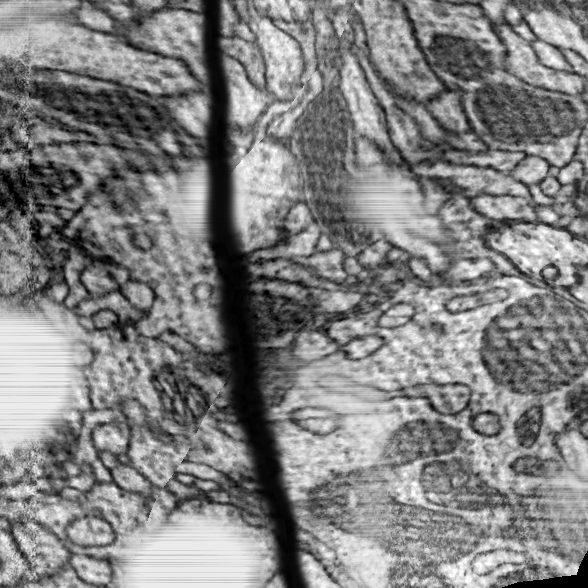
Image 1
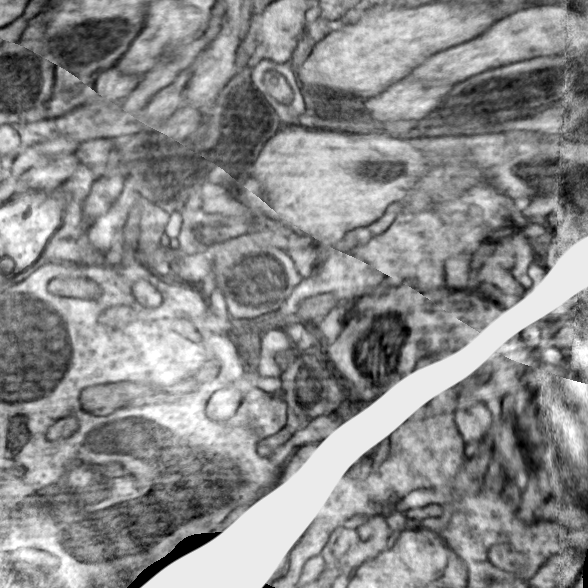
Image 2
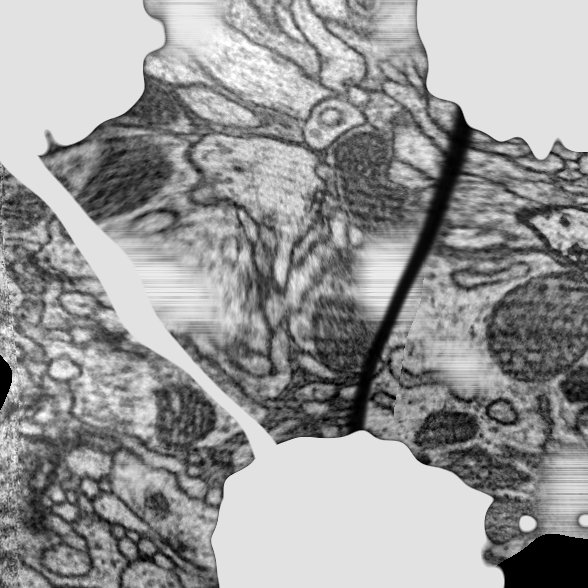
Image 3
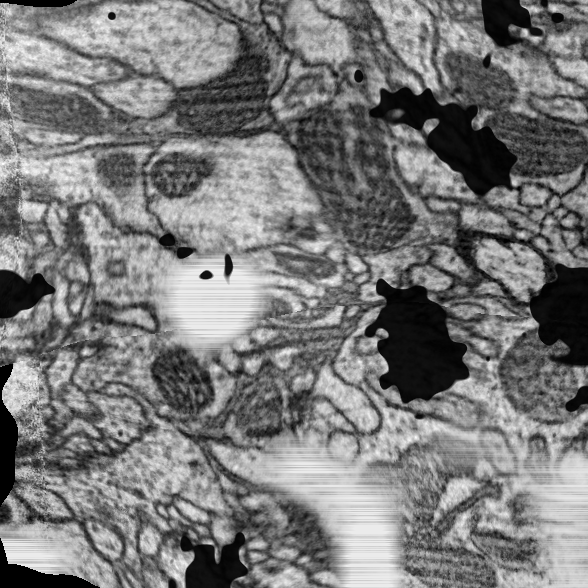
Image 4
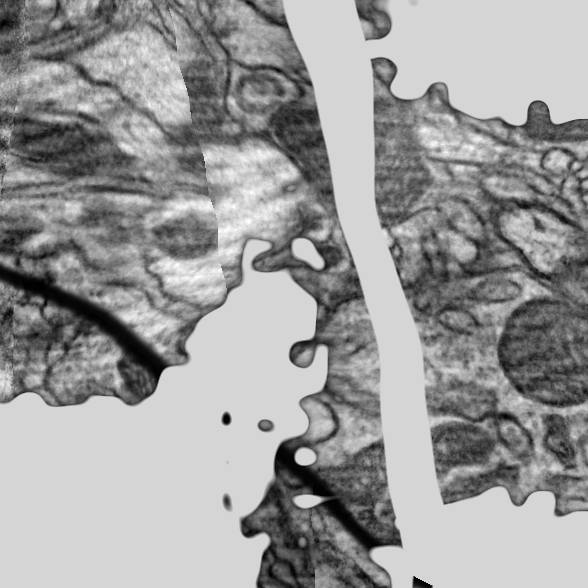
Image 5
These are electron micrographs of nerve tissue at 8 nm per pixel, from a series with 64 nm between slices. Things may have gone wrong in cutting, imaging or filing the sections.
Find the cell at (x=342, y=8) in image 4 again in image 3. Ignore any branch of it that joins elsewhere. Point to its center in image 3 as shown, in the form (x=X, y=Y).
(x=327, y=0)

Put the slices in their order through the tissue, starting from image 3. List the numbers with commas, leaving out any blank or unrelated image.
3, 1, 2, 5, 4

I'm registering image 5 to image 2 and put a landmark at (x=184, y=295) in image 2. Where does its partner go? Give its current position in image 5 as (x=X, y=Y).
(x=355, y=307)

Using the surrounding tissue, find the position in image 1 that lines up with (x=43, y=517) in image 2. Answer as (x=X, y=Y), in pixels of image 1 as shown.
(x=488, y=517)

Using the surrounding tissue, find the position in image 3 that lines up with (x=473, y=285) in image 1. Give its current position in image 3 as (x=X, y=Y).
(x=491, y=254)

